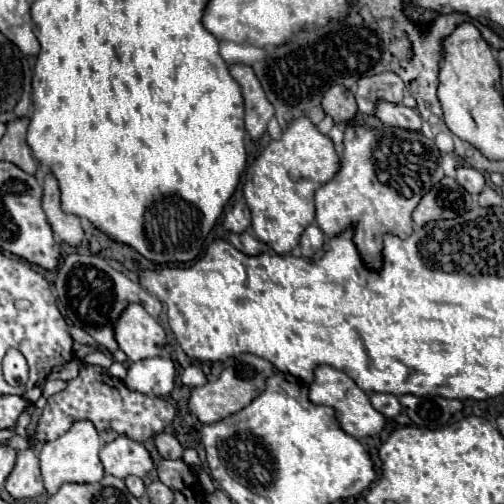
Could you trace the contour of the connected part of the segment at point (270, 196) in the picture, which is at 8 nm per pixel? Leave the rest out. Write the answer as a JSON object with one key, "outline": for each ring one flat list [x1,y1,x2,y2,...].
{"outline":[[309,118,289,124,279,140,271,140,267,148,245,172,243,194,253,216,255,236,277,254,289,254,299,244,301,232,315,220,313,194,327,184,339,168,339,156,331,138,321,134]]}

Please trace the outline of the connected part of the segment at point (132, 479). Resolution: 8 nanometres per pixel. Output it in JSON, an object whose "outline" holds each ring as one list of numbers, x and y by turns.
{"outline":[[127,476,125,478,125,484,127,484,127,488,129,488,129,492,133,494,133,496,143,496,145,494,145,484,143,484,143,480,141,478,137,478,137,476]]}

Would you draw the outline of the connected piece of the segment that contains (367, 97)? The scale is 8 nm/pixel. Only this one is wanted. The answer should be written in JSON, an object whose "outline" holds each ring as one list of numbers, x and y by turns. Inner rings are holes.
{"outline":[[381,72,359,80,355,90,355,100,357,100,359,112,373,114,377,100,401,102,403,92,405,92,405,84,399,76,395,76,395,72]]}

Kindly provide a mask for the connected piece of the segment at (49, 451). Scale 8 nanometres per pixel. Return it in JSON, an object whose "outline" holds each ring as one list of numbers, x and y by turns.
{"outline":[[77,420,63,436,45,442,39,452,39,460,47,494,55,494,65,482,99,482,103,478,103,464,99,460,101,444,103,442,89,420]]}

